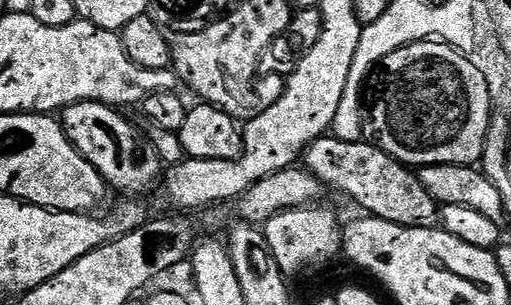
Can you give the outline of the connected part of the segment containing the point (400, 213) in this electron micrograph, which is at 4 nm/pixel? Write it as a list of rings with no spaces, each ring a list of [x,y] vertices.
[[[324,136],[311,142],[301,155],[302,165],[324,187],[331,189],[332,186],[340,190],[370,217],[389,220],[405,228],[432,228],[440,221],[439,203],[433,200],[433,196],[429,196],[429,192],[425,192],[425,186],[412,167],[398,162],[372,142],[350,142],[347,138],[331,137]]]

